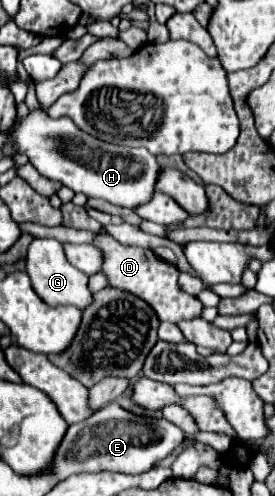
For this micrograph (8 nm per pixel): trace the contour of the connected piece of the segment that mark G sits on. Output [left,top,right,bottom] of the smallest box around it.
[26,239,94,311]

